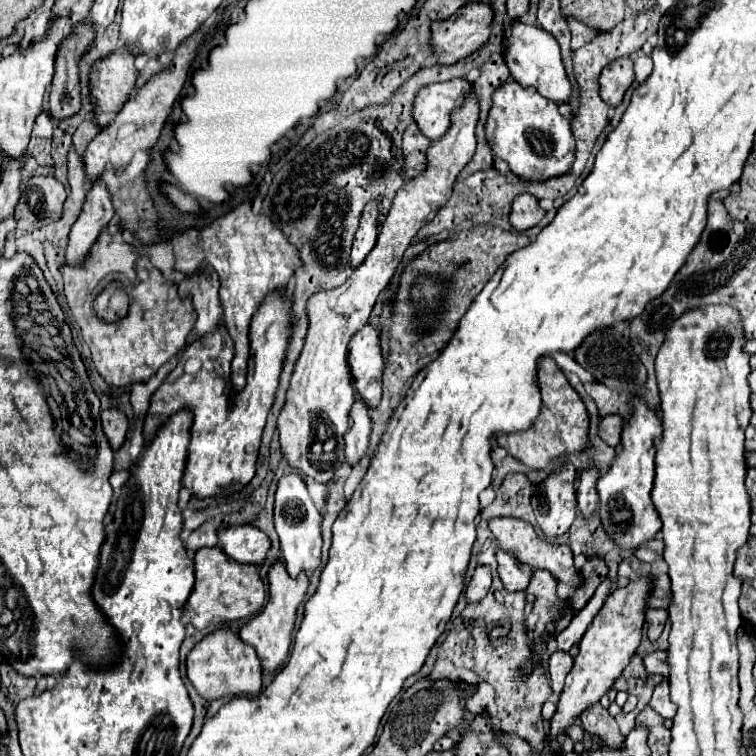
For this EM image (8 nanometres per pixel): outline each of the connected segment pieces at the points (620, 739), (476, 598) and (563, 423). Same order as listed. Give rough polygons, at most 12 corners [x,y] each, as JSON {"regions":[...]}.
{"regions":[[[600,704],[580,720],[600,748],[624,748],[616,720]],[[478,566],[466,584],[466,602],[480,602],[492,584],[490,568]],[[552,356],[540,358],[540,418],[496,434],[510,456],[546,468],[584,448],[588,412]]]}

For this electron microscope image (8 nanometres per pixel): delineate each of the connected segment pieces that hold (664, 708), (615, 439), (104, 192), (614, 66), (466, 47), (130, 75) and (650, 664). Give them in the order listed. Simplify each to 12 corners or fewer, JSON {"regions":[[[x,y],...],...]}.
{"regions":[[[662,680],[652,698],[650,708],[662,718],[672,718],[676,706],[668,698],[668,682]],[[602,418],[598,436],[612,448],[618,446],[622,418]],[[96,178],[70,230],[68,264],[80,264],[114,208]],[[630,58],[610,62],[600,74],[600,96],[618,106],[634,82]],[[472,2],[432,22],[432,54],[452,66],[482,48],[492,8]],[[134,54],[94,62],[88,88],[98,126],[136,92]],[[658,650],[644,656],[648,674],[668,676],[668,654]]]}

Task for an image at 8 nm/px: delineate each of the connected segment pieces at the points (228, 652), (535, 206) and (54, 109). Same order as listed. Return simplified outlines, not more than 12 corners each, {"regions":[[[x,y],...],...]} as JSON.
{"regions":[[[230,628],[206,634],[188,654],[196,690],[216,700],[256,696],[256,650]],[[532,194],[512,202],[510,224],[524,232],[544,218]],[[84,20],[62,40],[50,92],[56,120],[80,110],[78,60],[94,42]]]}

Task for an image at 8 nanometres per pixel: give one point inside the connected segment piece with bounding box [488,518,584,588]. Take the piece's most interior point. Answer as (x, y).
(516, 536)

